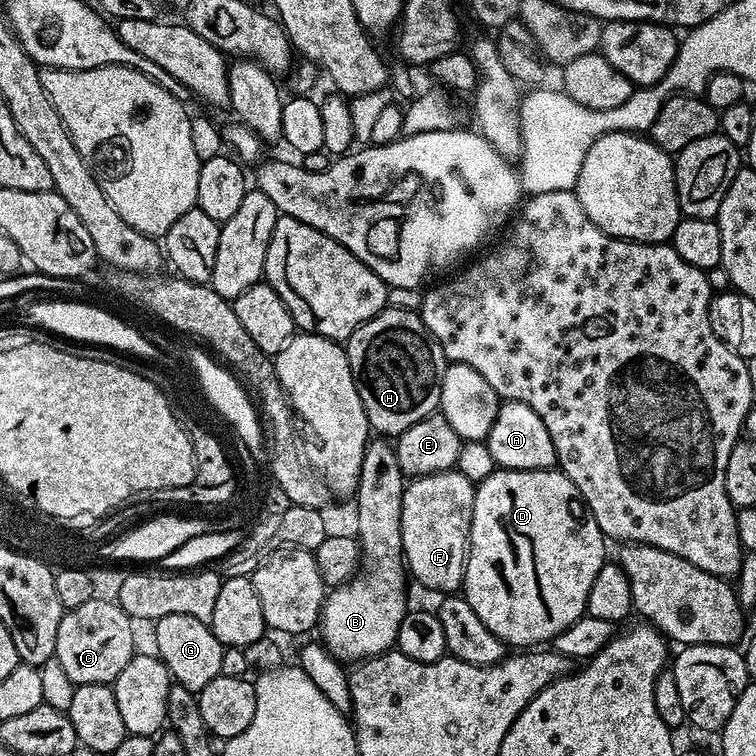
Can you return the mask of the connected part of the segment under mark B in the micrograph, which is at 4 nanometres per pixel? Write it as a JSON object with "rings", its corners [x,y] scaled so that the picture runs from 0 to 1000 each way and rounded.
{"rings":[[[508,579],[488,581],[468,657],[468,704],[476,717],[479,750],[459,772],[451,772],[430,787],[421,827],[421,836],[429,840],[429,856],[451,876],[487,873],[515,861],[526,844],[532,817],[542,808],[542,767],[529,728],[536,639],[537,631],[526,616],[522,591]]]}

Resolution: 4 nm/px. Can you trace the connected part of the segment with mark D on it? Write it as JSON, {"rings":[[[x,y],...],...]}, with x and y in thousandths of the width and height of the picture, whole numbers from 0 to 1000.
{"rings":[[[661,619],[648,627],[638,639],[630,642],[630,657],[627,659],[627,675],[624,676],[624,694],[619,702],[619,747],[614,755],[614,776],[611,787],[622,796],[627,812],[643,823],[643,833],[648,833],[668,853],[684,852],[684,858],[698,860],[705,854],[724,853],[734,841],[743,839],[749,828],[765,823],[767,815],[778,808],[778,792],[780,791],[780,775],[786,775],[786,765],[791,765],[791,754],[802,743],[799,735],[799,720],[802,710],[794,702],[791,690],[780,680],[780,675],[772,668],[767,649],[754,638],[754,632],[735,619],[718,619],[717,622],[680,622],[679,619]]]}

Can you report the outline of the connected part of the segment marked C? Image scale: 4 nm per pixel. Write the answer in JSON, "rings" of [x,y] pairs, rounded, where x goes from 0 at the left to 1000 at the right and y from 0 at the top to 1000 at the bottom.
{"rings":[[[123,788],[106,802],[87,807],[82,823],[77,828],[75,848],[73,851],[73,872],[79,874],[82,886],[91,893],[93,899],[108,907],[119,903],[149,903],[167,878],[175,873],[177,858],[177,823],[157,802],[155,795],[138,794],[132,788]]]}

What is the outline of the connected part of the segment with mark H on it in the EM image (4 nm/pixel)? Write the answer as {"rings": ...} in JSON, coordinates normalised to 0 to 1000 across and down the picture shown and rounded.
{"rings":[[[509,406],[507,413],[501,413],[495,421],[485,423],[479,431],[474,431],[474,437],[468,437],[468,442],[460,446],[458,451],[458,464],[460,467],[460,478],[463,479],[463,489],[466,499],[471,507],[474,521],[479,526],[479,537],[484,542],[484,553],[487,554],[488,567],[493,573],[501,574],[508,579],[522,579],[529,573],[536,571],[542,563],[548,563],[548,558],[553,558],[558,553],[573,549],[582,538],[582,517],[585,516],[585,495],[590,485],[587,475],[587,464],[585,458],[579,458],[579,452],[567,442],[561,430],[561,423],[556,418],[554,411],[542,409]]]}

